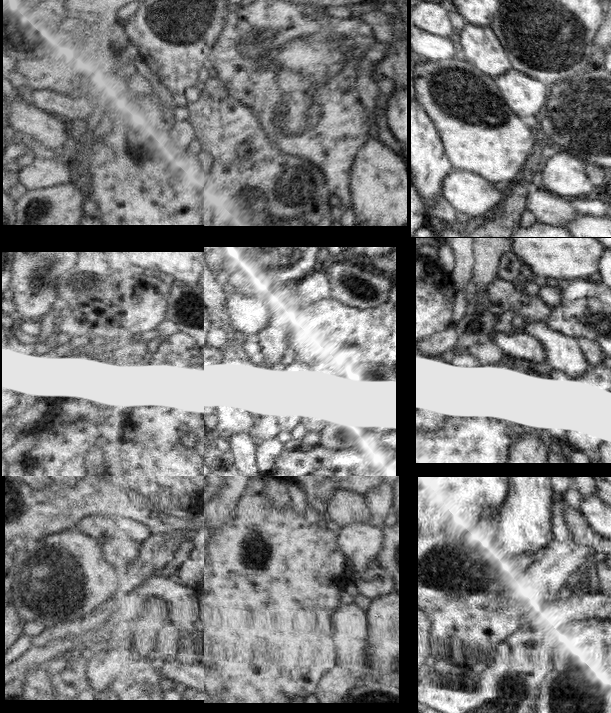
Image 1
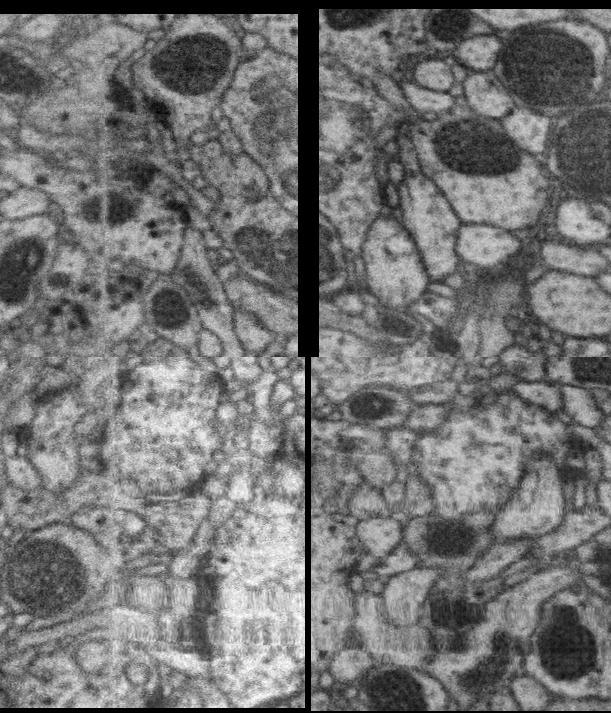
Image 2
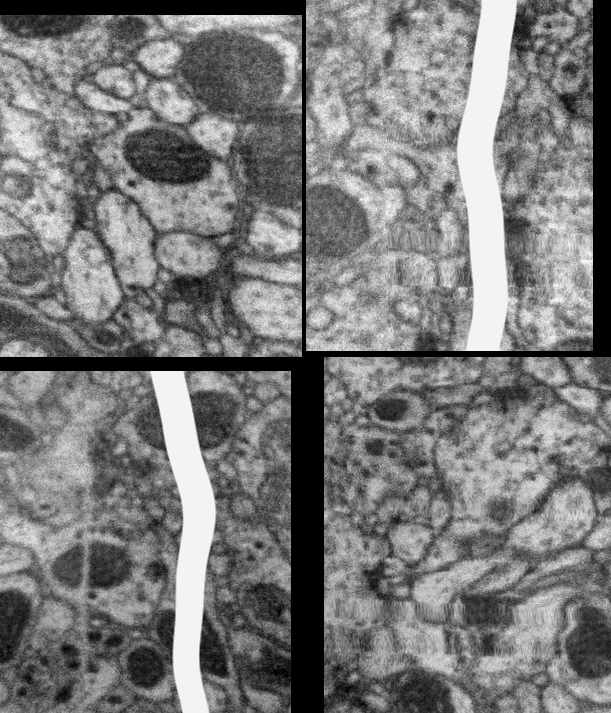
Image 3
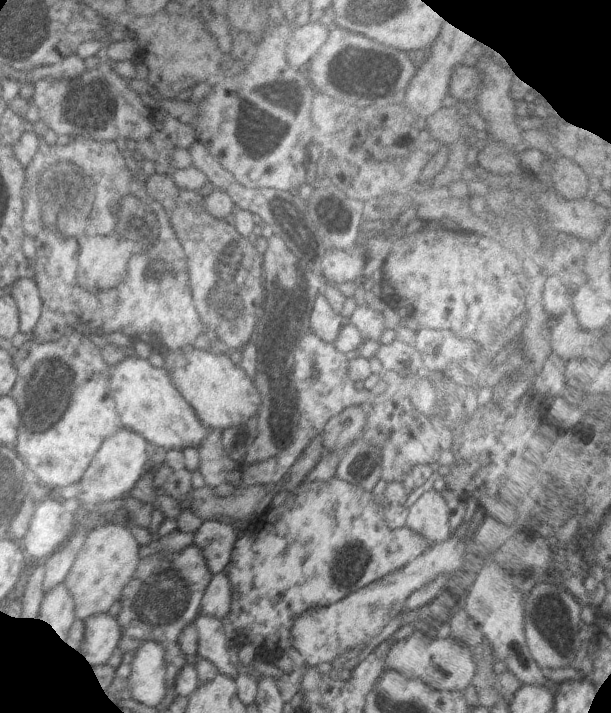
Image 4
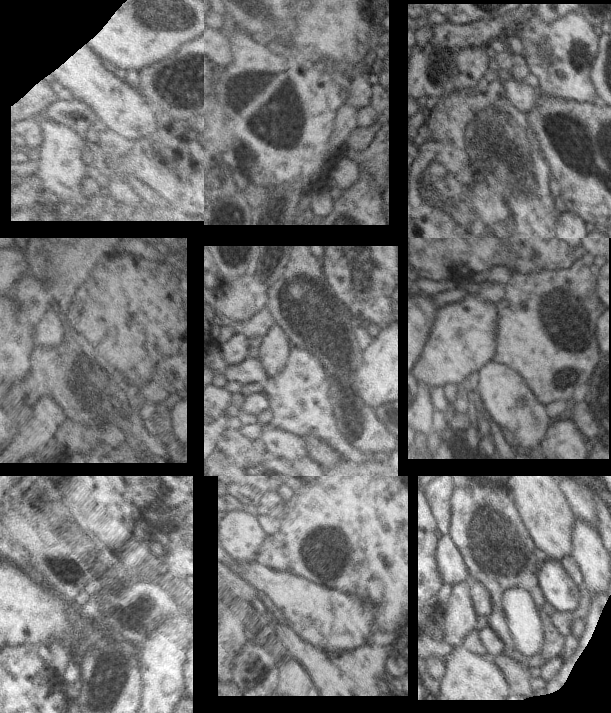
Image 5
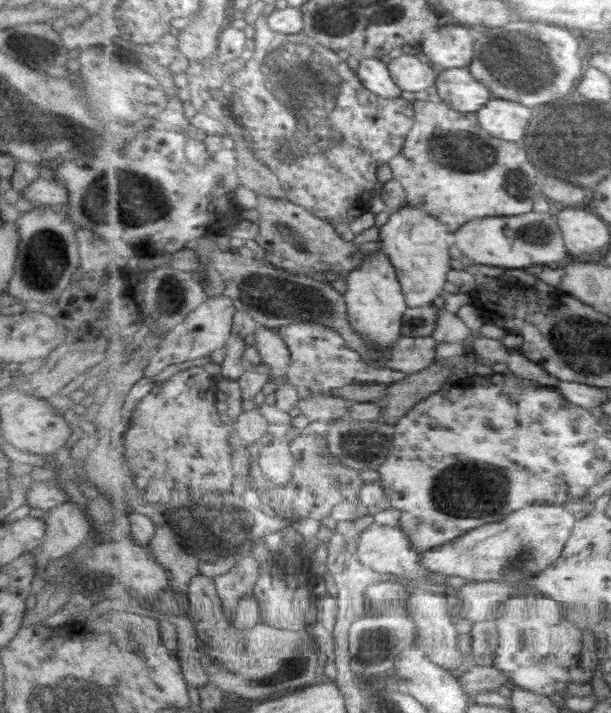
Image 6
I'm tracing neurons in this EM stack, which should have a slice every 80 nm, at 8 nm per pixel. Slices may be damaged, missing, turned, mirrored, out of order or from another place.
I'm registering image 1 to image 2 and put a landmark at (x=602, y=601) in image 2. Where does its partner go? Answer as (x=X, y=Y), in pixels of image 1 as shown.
(x=600, y=638)

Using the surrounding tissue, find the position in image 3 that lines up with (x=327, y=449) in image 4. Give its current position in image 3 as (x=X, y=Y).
(x=416, y=410)

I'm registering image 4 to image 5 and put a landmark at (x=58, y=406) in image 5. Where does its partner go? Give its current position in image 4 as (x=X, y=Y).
(x=548, y=374)

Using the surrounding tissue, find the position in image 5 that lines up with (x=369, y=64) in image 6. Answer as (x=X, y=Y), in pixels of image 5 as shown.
(x=576, y=214)

